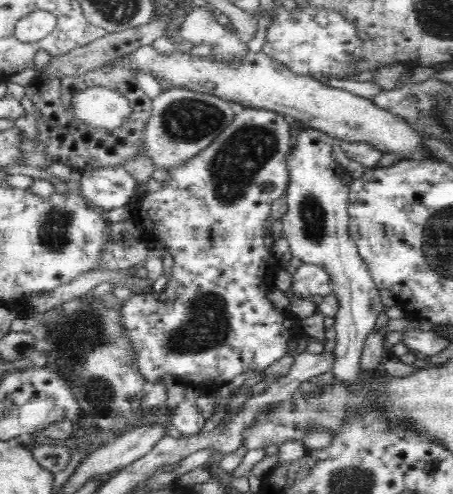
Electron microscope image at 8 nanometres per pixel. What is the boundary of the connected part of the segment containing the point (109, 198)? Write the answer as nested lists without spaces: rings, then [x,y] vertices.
[[[113,165],[83,173],[78,185],[95,206],[121,214],[139,187],[124,166]]]

